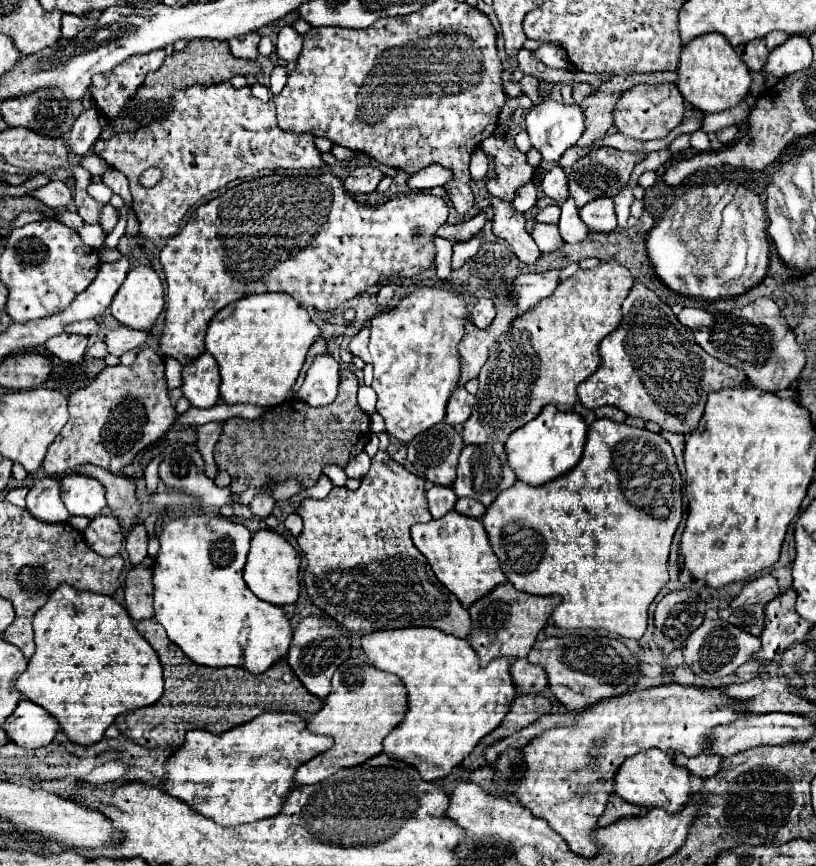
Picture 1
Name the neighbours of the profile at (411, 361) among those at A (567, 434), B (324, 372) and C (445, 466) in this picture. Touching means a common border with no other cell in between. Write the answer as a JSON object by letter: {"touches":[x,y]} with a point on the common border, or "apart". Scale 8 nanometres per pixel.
{"A":"apart","B":"apart","C":{"touches":[424,431]}}

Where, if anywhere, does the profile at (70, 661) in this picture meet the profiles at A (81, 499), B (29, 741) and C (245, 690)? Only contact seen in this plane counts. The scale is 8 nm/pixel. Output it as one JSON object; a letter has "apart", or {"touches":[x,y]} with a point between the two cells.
{"A":"apart","B":{"touches":[45,710]},"C":{"touches":[151,646]}}

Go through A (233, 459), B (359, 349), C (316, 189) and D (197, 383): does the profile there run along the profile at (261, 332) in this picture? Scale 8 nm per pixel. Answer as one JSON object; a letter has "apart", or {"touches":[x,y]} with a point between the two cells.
{"A":{"touches":[279,403]},"B":"apart","C":{"touches":[243,297]},"D":{"touches":[218,369]}}

